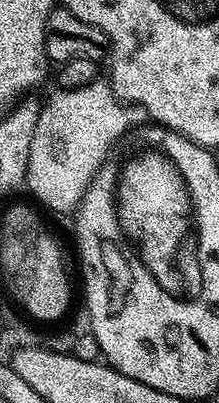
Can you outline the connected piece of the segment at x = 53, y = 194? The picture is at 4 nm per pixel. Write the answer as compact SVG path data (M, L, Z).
M105 81L83 85L83 89L54 92L49 100L41 103L39 125L35 125L31 157L27 159L25 187L47 210L72 216L95 173L131 129L146 122L147 116L141 108L122 103Z

